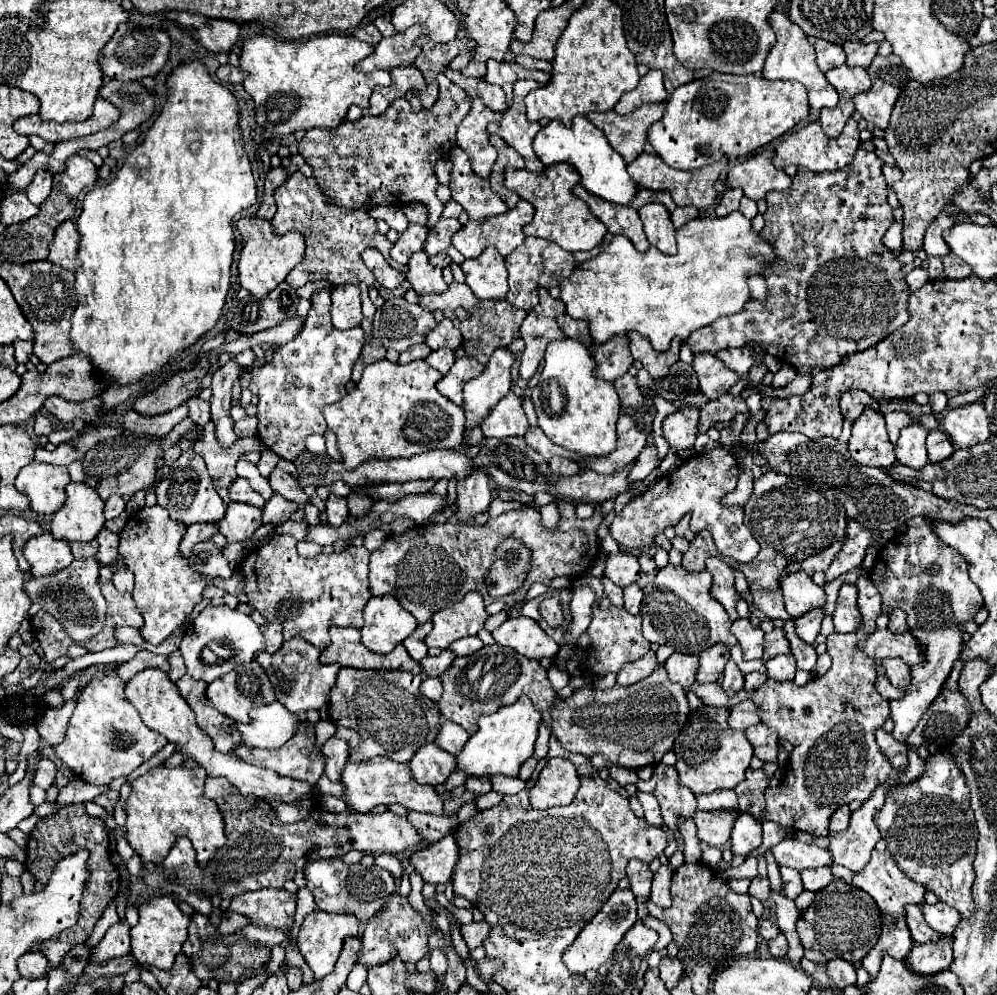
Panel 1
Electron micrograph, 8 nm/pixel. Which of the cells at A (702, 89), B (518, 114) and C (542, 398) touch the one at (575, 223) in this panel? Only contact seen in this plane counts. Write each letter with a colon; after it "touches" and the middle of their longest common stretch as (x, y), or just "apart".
A: apart
B: touches (535, 172)
C: apart

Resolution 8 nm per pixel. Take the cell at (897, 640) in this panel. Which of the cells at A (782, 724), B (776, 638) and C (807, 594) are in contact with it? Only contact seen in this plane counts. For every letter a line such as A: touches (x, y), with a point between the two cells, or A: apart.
A: touches (864, 651)
B: apart
C: apart

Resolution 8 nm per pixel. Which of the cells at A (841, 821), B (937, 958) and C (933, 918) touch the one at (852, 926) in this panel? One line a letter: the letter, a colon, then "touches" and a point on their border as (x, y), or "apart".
A: apart
B: apart
C: apart

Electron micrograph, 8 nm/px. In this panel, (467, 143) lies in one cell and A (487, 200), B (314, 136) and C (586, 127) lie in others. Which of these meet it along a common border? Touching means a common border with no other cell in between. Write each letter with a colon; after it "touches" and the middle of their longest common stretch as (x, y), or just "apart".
A: touches (471, 163)
B: touches (461, 121)
C: apart

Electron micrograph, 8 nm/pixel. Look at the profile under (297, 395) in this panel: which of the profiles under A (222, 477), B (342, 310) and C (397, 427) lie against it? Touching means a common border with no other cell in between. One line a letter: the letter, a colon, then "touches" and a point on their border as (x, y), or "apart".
A: touches (261, 441)
B: touches (331, 320)
C: touches (329, 404)

